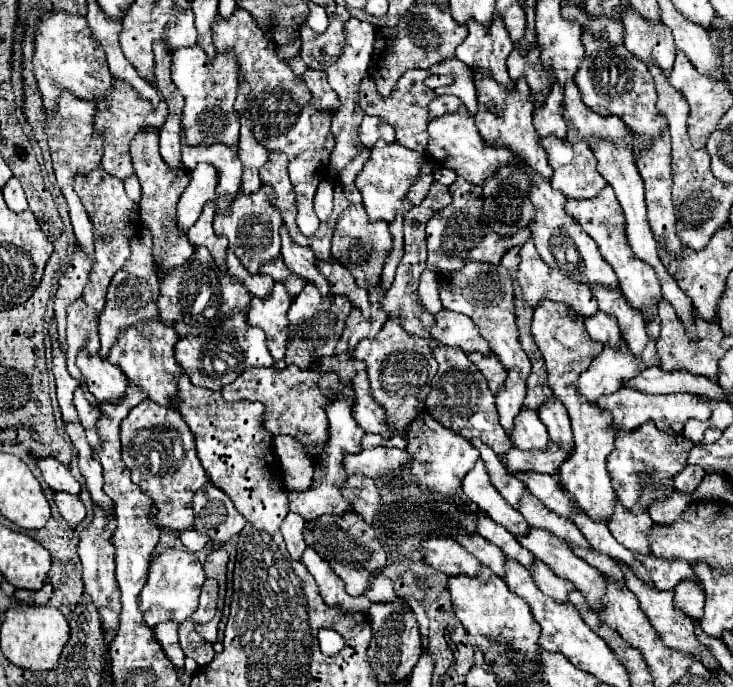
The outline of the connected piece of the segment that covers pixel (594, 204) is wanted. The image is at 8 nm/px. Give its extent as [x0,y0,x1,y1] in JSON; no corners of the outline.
[566,185,662,313]

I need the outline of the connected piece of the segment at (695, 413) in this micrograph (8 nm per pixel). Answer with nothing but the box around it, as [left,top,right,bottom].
[598,387,712,435]

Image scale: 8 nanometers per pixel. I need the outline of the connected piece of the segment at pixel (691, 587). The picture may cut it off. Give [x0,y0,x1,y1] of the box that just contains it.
[674,579,704,619]

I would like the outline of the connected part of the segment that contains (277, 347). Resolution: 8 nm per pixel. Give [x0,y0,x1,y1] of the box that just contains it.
[248,283,292,361]

